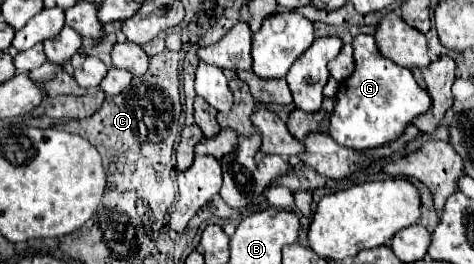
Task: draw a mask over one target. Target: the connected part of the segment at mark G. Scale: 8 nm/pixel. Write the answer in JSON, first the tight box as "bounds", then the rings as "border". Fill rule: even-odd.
{"bounds":[329,35,431,151],"border":[[[357,35],[353,39],[353,55],[355,71],[349,79],[339,83],[339,91],[335,95],[337,103],[329,123],[329,135],[339,145],[357,151],[389,145],[403,135],[415,117],[429,111],[431,97],[415,83],[409,69],[403,69],[379,53],[373,35]]]}

